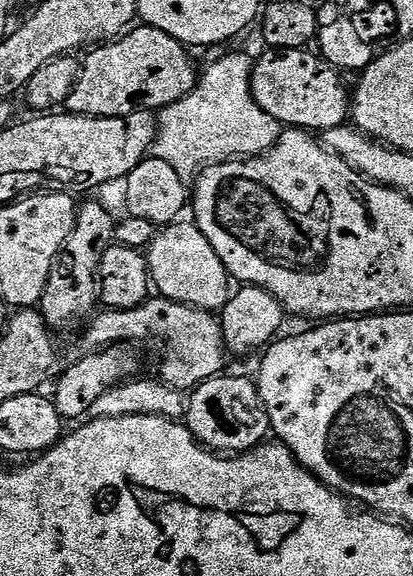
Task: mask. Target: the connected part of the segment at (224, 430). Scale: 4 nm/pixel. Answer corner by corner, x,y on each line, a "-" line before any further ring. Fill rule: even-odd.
222,373
188,392
183,422
202,447
218,453
244,453
270,438
267,409
252,378

